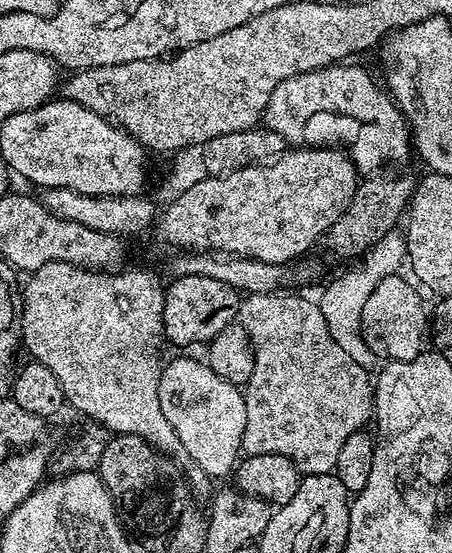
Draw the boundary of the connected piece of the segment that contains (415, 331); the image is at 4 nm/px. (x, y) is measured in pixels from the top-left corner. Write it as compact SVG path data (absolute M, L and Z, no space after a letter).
M401 274L391 275L383 278L366 299L360 327L367 347L381 360L413 360L423 348L422 339L424 337L425 340L426 337L428 311L425 311L421 297L414 289L415 284L410 283Z

